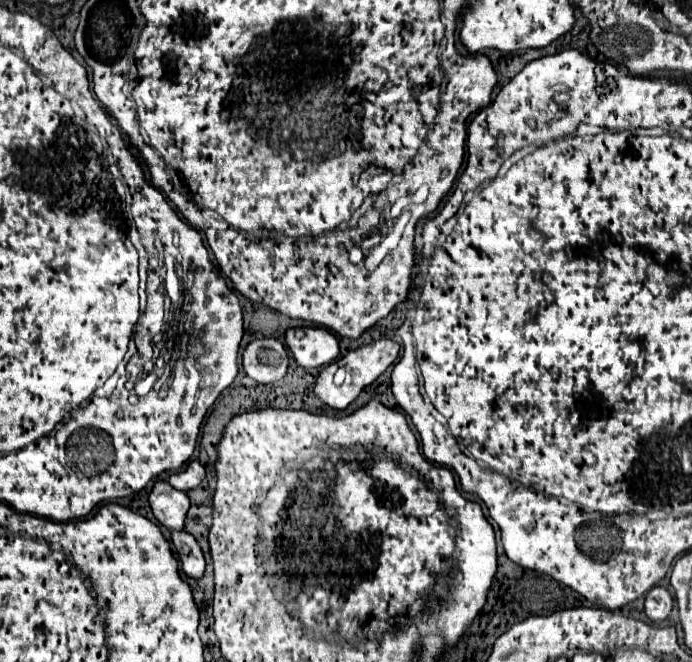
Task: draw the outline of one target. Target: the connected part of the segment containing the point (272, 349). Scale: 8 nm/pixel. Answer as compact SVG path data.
M278 338L252 340L244 350L242 366L246 374L260 384L278 382L288 370L288 350Z

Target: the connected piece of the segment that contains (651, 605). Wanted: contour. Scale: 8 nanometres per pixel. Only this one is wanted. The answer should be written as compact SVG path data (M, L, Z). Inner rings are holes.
M654 586L648 594L646 594L646 616L652 620L652 622L660 622L660 620L666 620L672 612L672 606L674 606L674 598L672 594L662 588L662 586Z

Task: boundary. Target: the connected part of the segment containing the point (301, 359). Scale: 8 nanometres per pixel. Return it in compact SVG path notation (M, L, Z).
M300 326L286 332L286 344L302 368L320 368L332 362L338 354L338 338L322 326Z

